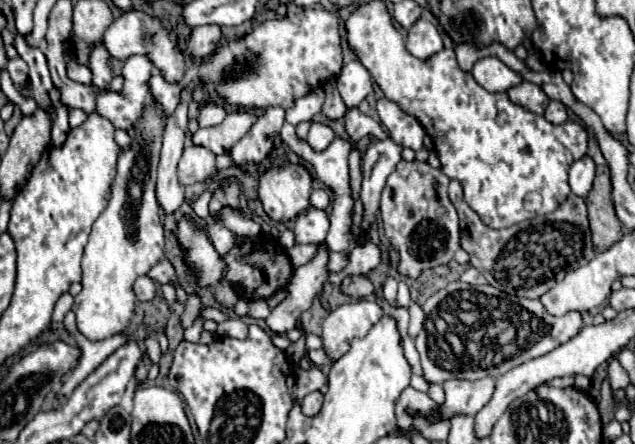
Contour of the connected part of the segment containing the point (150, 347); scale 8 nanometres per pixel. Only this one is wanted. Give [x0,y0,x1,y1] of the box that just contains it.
[146,337,162,365]

